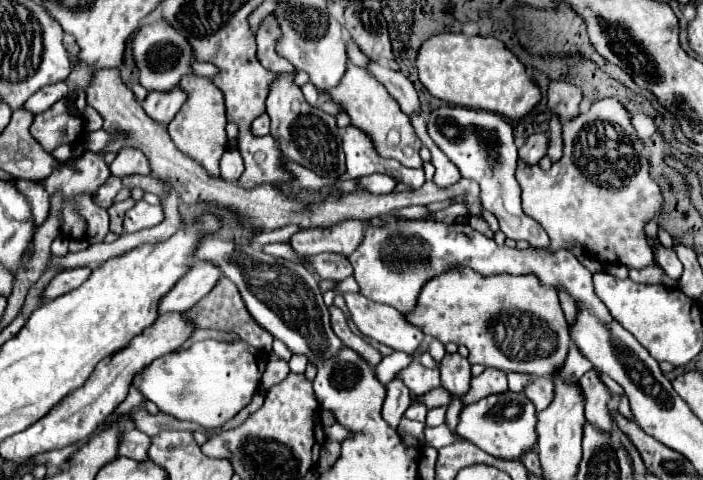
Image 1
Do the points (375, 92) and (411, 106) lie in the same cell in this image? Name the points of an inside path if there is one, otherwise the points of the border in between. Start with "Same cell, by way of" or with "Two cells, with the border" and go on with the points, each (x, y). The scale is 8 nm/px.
Two cells, with the border (367, 67), (376, 77), (376, 80), (385, 85), (388, 92), (410, 119)

